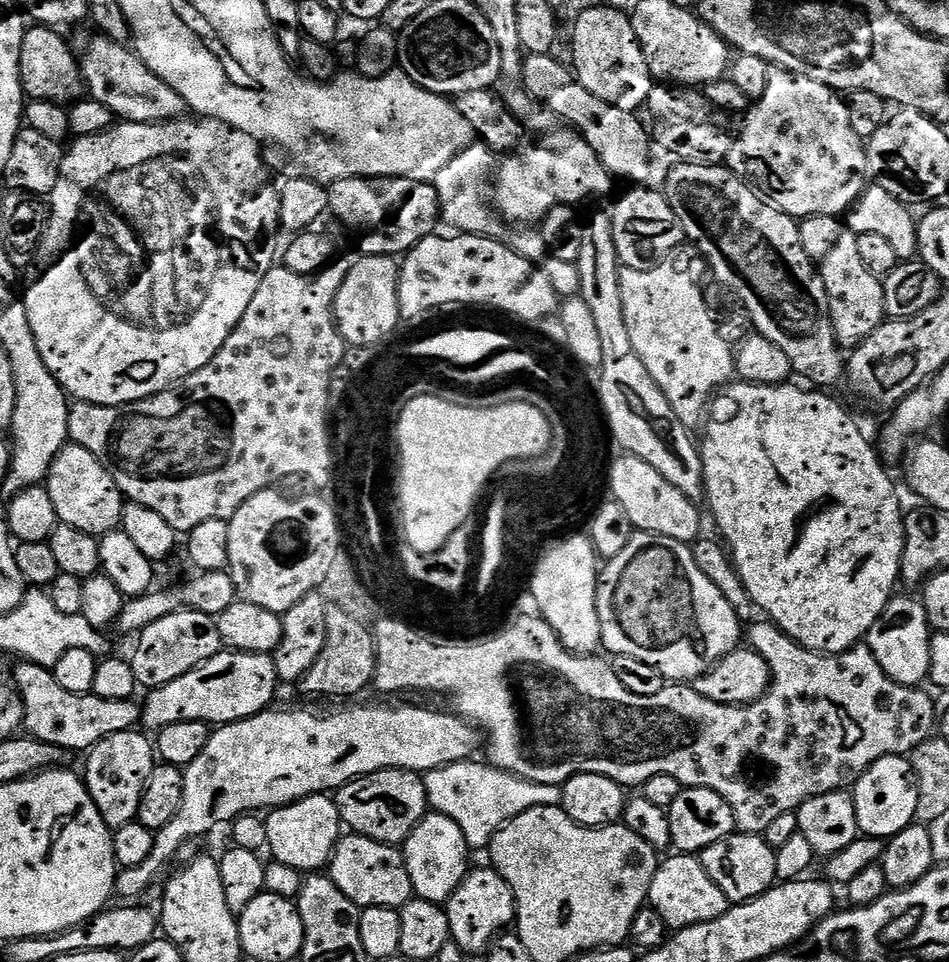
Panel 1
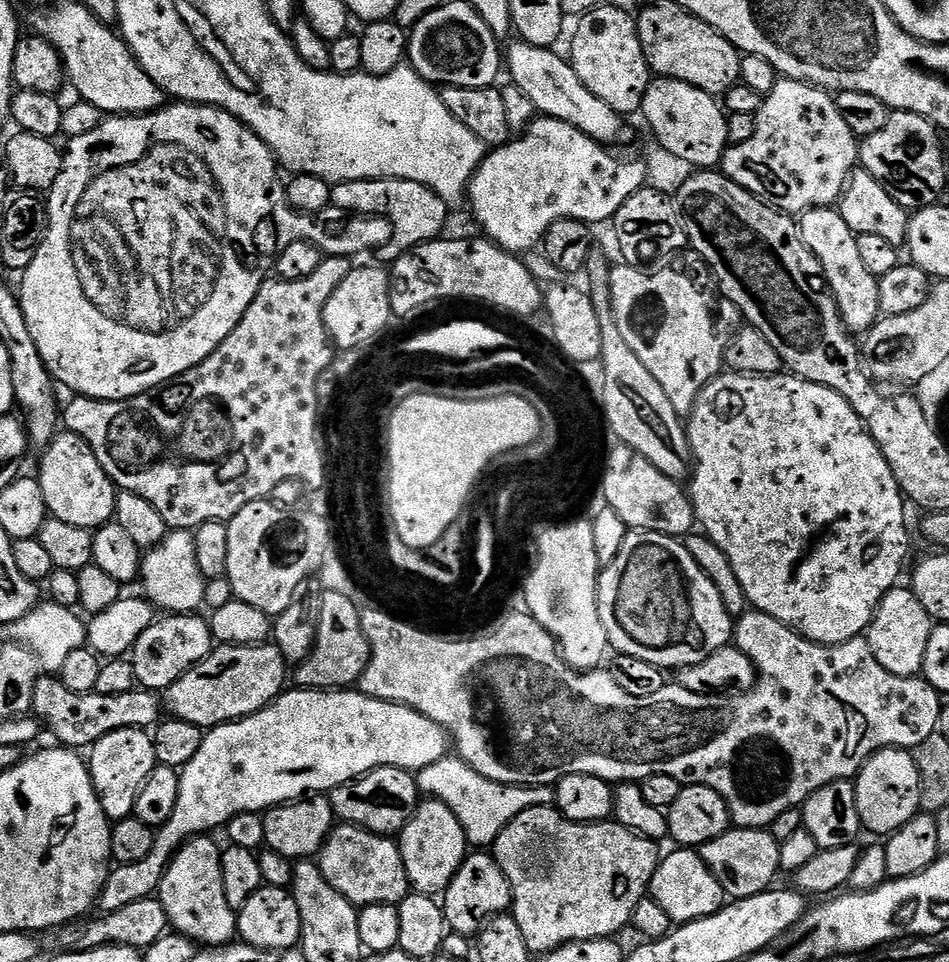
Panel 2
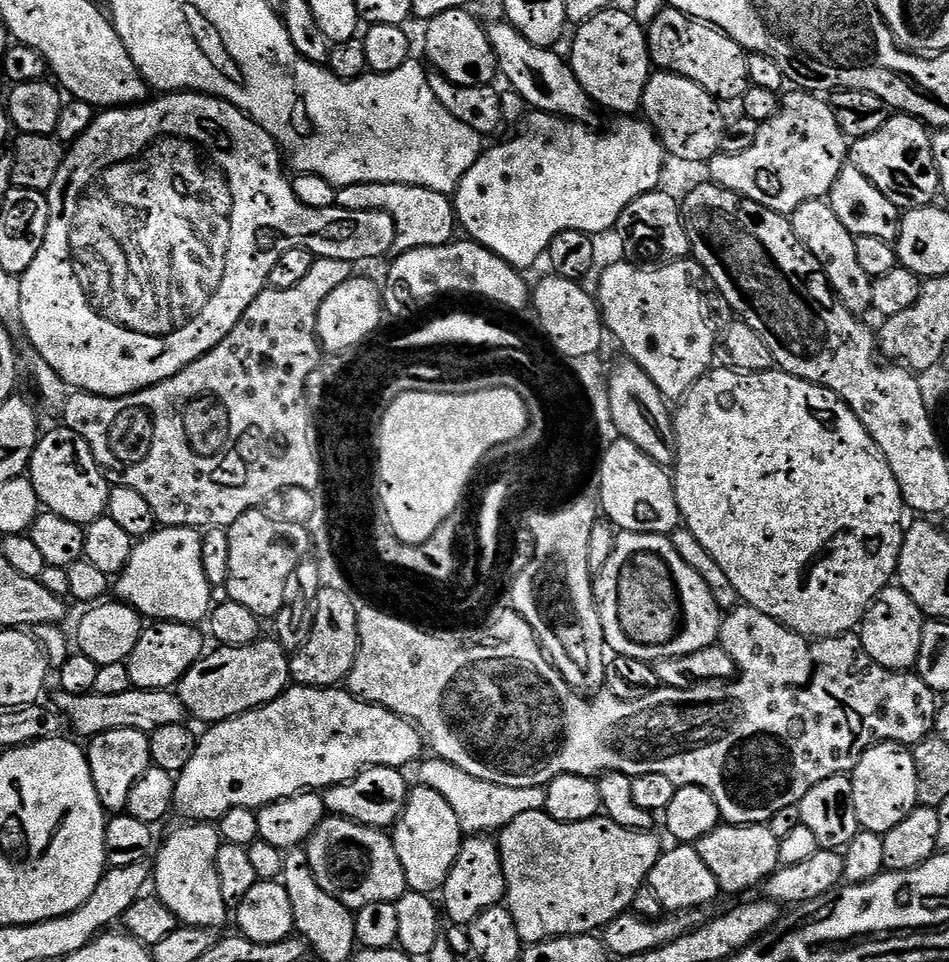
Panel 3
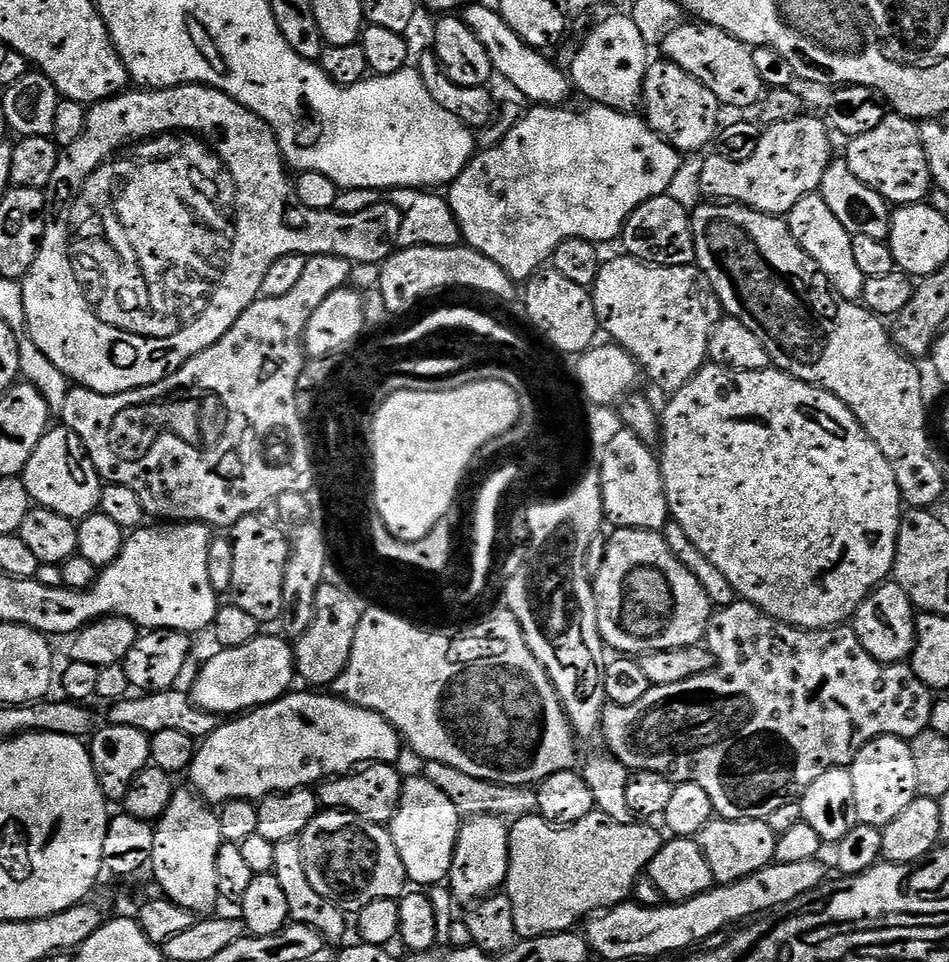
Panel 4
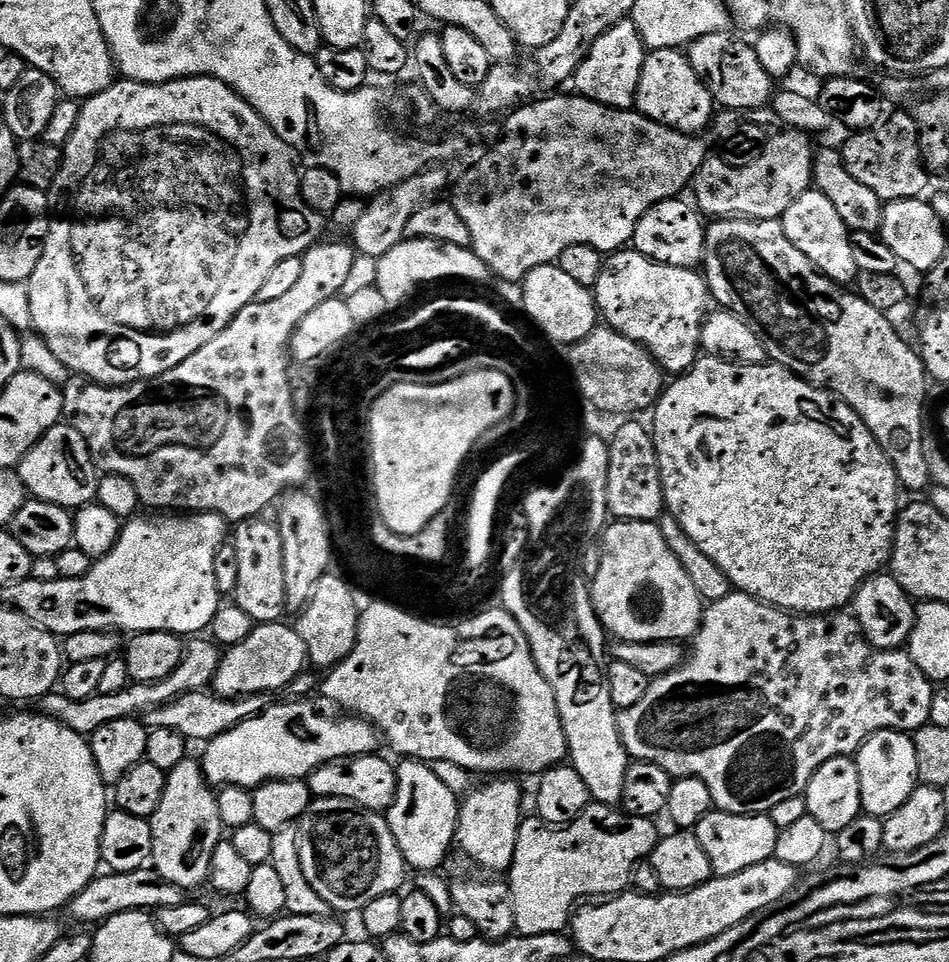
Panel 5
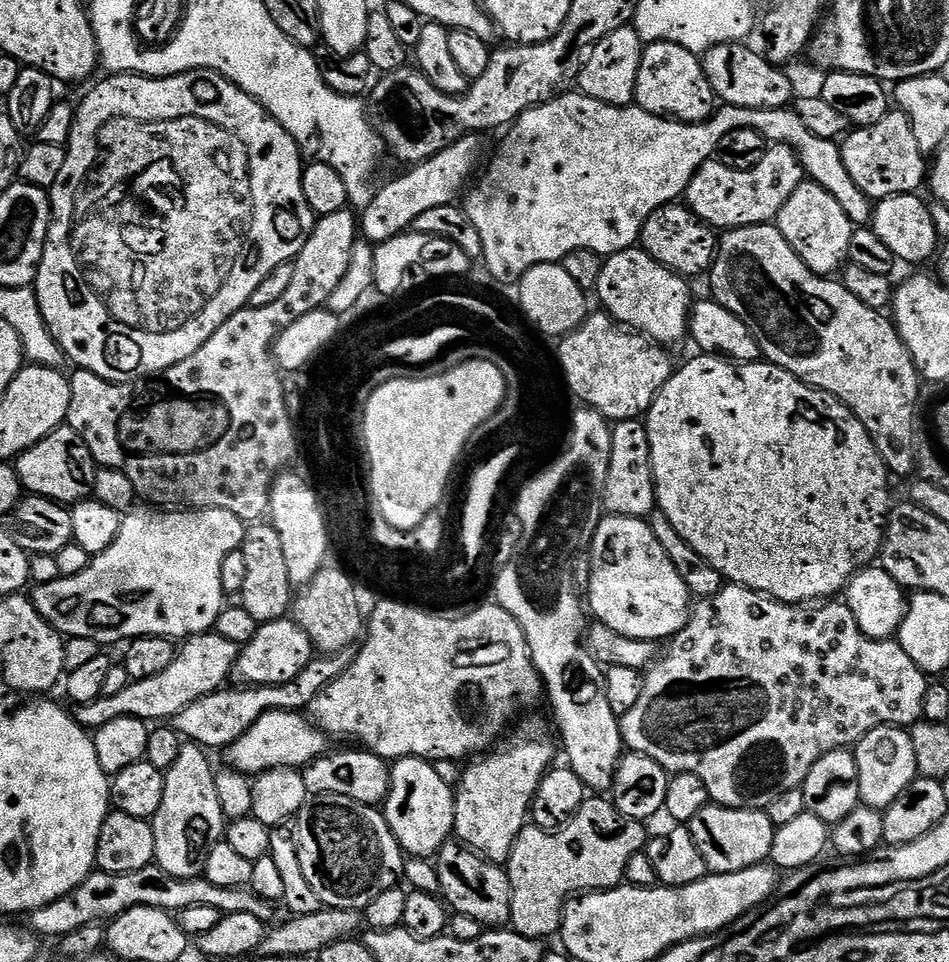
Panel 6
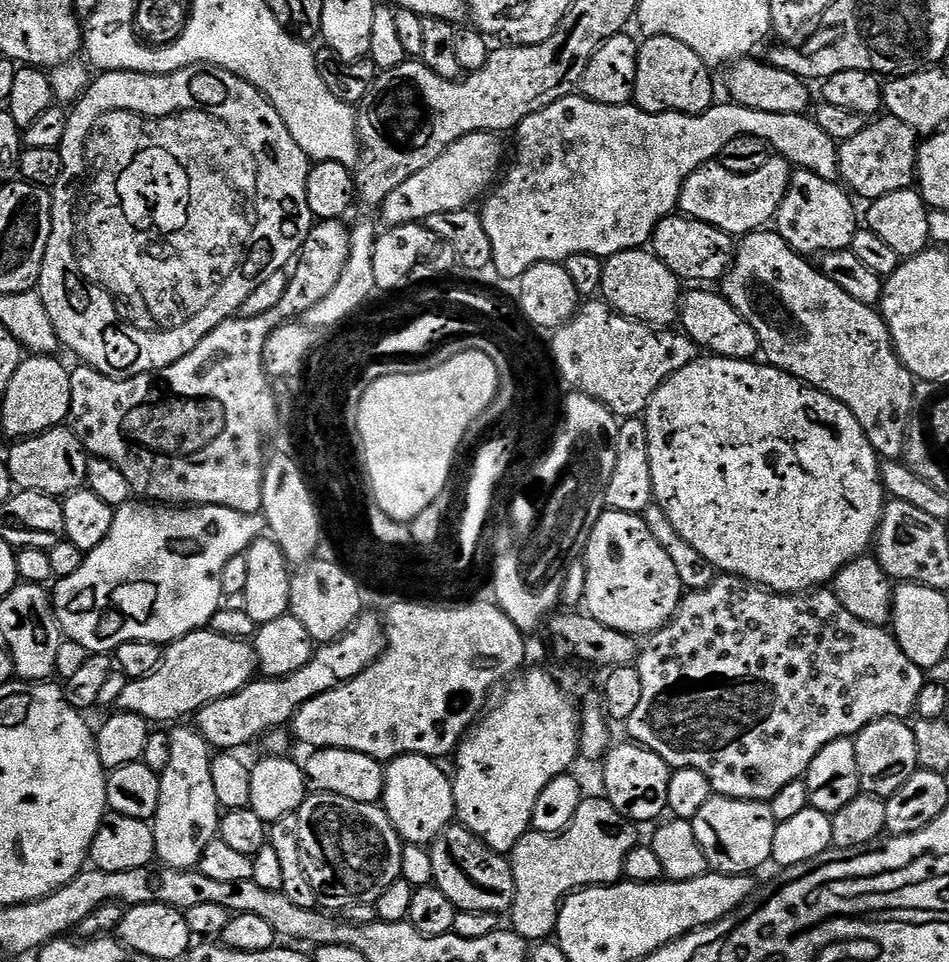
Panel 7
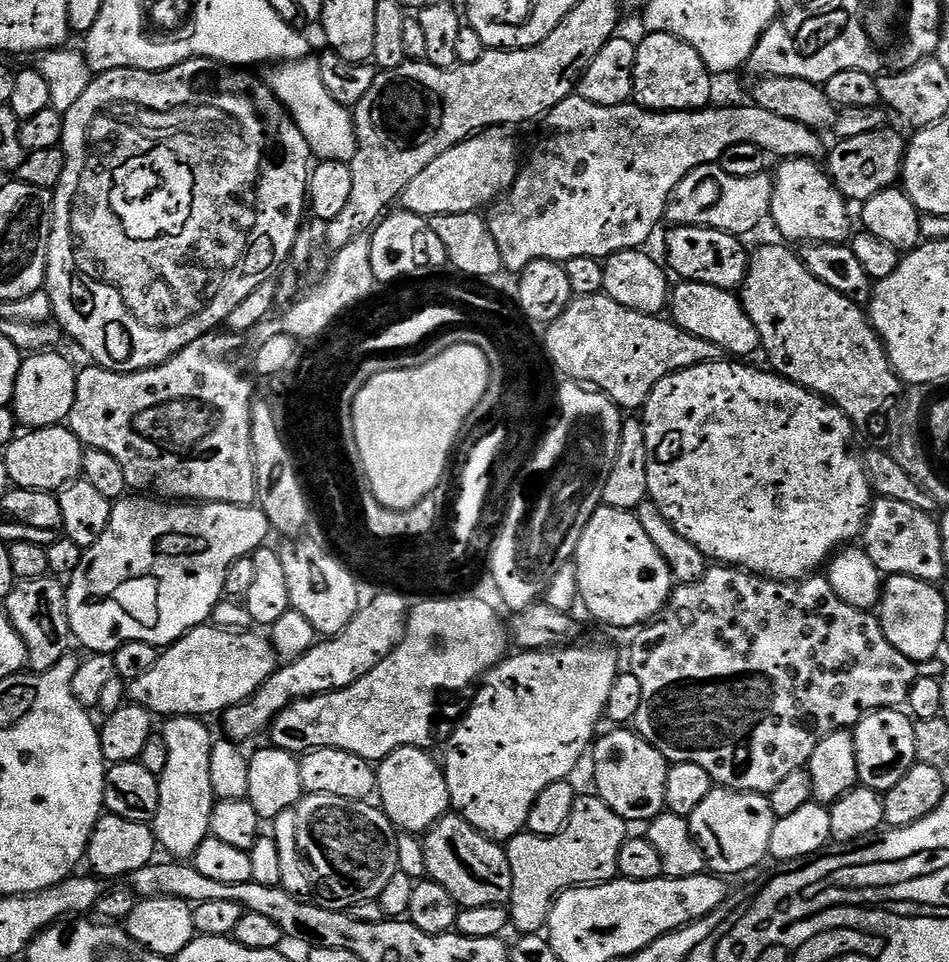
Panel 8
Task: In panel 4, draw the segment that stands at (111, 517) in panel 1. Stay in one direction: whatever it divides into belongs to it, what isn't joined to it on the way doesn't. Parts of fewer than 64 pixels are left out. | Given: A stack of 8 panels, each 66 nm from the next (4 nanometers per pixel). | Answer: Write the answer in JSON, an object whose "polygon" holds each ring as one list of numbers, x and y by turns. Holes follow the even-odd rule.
{"polygon":[[63,426,49,427,42,442,30,454,22,479,30,498,41,508,49,508,77,522,91,516,100,507,105,485,78,434]]}

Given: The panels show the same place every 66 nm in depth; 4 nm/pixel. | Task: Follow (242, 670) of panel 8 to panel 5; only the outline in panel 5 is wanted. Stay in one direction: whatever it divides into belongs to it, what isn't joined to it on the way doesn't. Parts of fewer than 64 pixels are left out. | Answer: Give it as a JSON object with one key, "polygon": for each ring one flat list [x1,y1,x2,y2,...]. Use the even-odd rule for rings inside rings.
{"polygon":[[204,638,193,639,191,641,193,644,187,645,184,661,178,666,178,670,174,670,174,674,170,674,170,678,162,678,162,682,154,682,153,684,129,683,128,687,118,694,97,694,85,700,66,698,63,692,53,690,39,701,39,711,54,722,74,730,79,736,91,738,98,730,102,730,102,726,106,726,110,722,140,718,145,712,168,704,187,692,205,691,216,679,216,671,220,665,222,652,211,639,200,639]]}

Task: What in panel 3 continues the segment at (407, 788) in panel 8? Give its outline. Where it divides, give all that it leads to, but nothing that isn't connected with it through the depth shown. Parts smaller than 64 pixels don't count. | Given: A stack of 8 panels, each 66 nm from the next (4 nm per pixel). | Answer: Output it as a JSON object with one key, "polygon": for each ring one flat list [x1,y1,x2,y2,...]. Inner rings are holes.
{"polygon":[[416,786,408,793,408,804,404,808,399,820,396,821,390,832,394,850,398,850,398,862,402,862,402,870,406,874,406,882,413,892,427,892,436,894,441,891,460,853,462,833,458,817,454,810,450,810,450,802,442,798,442,794,423,786]]}

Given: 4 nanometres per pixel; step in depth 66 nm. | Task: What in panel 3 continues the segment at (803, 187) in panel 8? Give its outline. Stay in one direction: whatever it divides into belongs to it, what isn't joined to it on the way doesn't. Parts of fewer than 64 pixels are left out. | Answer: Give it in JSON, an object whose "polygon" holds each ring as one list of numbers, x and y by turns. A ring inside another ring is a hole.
{"polygon":[[811,200,798,206,798,210,791,213,790,219,794,234,798,234,805,248,814,254,814,258,818,258,840,303,857,314,864,314,864,311,867,313,872,307,873,277,862,270,854,251,856,237,850,234,850,230,846,230,846,226,842,226,842,222,838,222,838,214,834,214,832,205,824,200]]}

